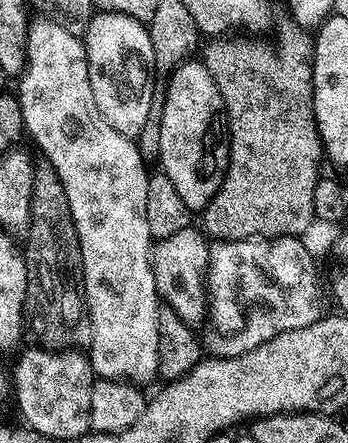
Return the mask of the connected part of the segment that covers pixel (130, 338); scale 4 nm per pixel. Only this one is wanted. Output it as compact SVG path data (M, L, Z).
M36 21L28 28L28 67L18 79L18 97L27 137L36 141L37 148L44 153L41 155L58 172L80 237L84 299L88 302L88 319L92 322L92 369L101 378L145 384L157 377L158 308L162 305L152 271L154 239L150 224L146 224L146 188L150 170L140 154L139 145L122 136L122 132L114 132L102 112L98 112L94 91L90 89L88 57L83 41L56 22Z

